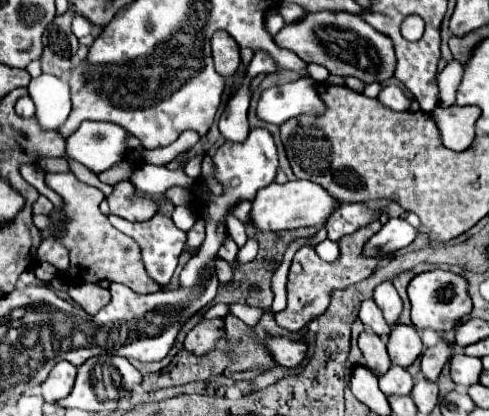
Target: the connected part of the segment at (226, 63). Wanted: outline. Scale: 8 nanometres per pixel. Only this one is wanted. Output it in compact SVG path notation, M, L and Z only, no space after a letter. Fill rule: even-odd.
M216 31L212 37L212 57L216 71L222 77L232 77L240 65L240 47L226 31Z

